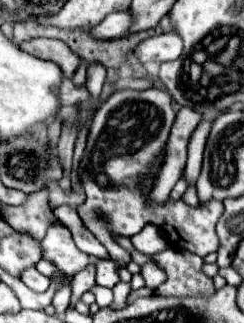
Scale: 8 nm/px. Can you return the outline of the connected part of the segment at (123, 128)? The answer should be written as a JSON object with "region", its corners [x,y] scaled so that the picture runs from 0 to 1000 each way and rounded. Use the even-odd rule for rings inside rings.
{"region":[[[508,276],[451,294],[393,337],[369,387],[352,480],[328,498],[320,536],[352,591],[352,622],[320,641],[320,666],[344,697],[393,728],[393,740],[434,765],[459,808],[492,827],[541,808],[525,783],[492,783],[492,759],[467,746],[475,728],[541,734],[582,715],[590,697],[623,690],[656,703],[713,771],[762,771],[820,796],[893,771],[885,734],[885,684],[902,678],[918,641],[910,622],[820,628],[811,641],[779,641],[746,616],[689,616],[672,635],[607,635],[615,598],[582,591],[582,567],[615,529],[656,529],[672,505],[672,455],[697,424],[697,399],[721,375],[721,344],[705,331],[705,300],[656,276],[607,282],[541,282]],[[377,455],[385,455],[385,529],[377,529]],[[385,659],[418,659],[426,672],[385,672]]]}

